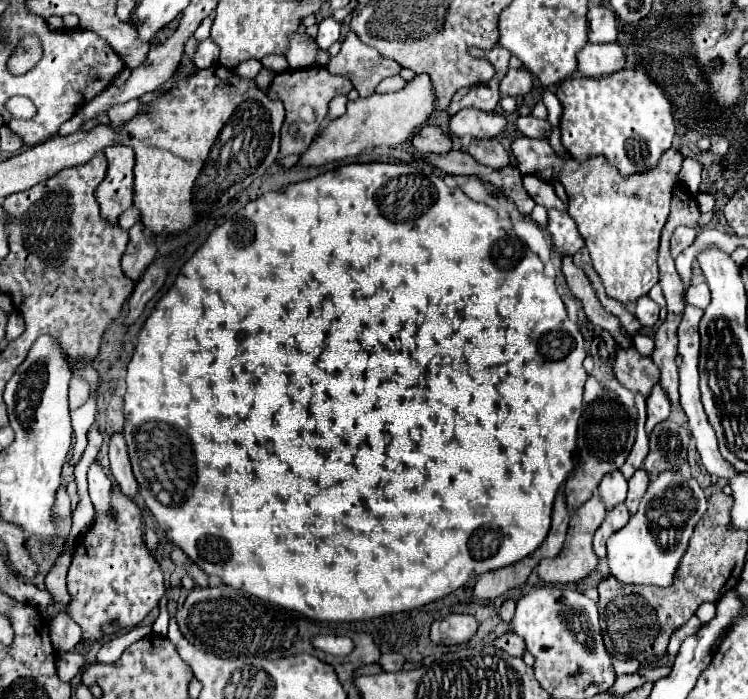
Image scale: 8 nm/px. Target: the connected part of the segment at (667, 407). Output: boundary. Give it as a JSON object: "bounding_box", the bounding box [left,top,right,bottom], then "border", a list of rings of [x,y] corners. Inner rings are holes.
{"bounding_box":[647,384,671,432],"border":[[[657,384],[651,392],[651,396],[647,398],[647,432],[651,432],[659,422],[667,420],[671,412],[671,404],[665,396],[665,392],[661,390],[661,386]]]}

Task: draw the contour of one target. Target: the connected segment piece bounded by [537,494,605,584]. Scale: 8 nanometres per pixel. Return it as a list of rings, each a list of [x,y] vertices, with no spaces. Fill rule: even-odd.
[[[593,494],[593,498],[587,500],[585,506],[581,506],[579,510],[573,510],[563,550],[559,552],[557,558],[541,560],[541,564],[537,566],[537,576],[547,584],[571,584],[571,582],[581,582],[583,578],[587,578],[597,566],[597,556],[593,556],[591,540],[595,530],[603,524],[603,520],[605,520],[605,506],[601,504],[601,498]]]

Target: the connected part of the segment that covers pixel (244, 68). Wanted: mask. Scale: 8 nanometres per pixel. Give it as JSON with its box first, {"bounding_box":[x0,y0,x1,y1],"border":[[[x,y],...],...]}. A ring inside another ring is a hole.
{"bounding_box":[233,60,263,80],"border":[[[249,60],[249,62],[245,62],[245,64],[239,64],[239,66],[233,70],[233,74],[235,74],[237,78],[253,80],[253,78],[261,72],[261,68],[263,68],[263,64],[261,64],[259,60]]]}

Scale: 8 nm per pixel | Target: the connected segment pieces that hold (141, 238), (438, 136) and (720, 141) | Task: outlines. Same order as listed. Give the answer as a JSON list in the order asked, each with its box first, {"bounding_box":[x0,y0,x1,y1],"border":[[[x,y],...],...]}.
[{"bounding_box":[121,224,157,282],"border":[[[135,224],[129,230],[129,244],[121,260],[123,274],[133,282],[137,282],[149,268],[149,264],[155,260],[155,254],[157,254],[157,242],[151,236],[147,236],[145,228]]]},{"bounding_box":[411,126,451,154],"border":[[[423,126],[411,140],[413,148],[423,154],[447,154],[451,138],[439,126]]]},{"bounding_box":[710,134,729,156],"border":[[[722,134],[711,135],[710,142],[710,150],[713,152],[713,154],[715,154],[715,156],[723,156],[723,154],[727,152],[727,148],[729,148],[729,144],[727,144],[727,140],[723,138]]]}]

